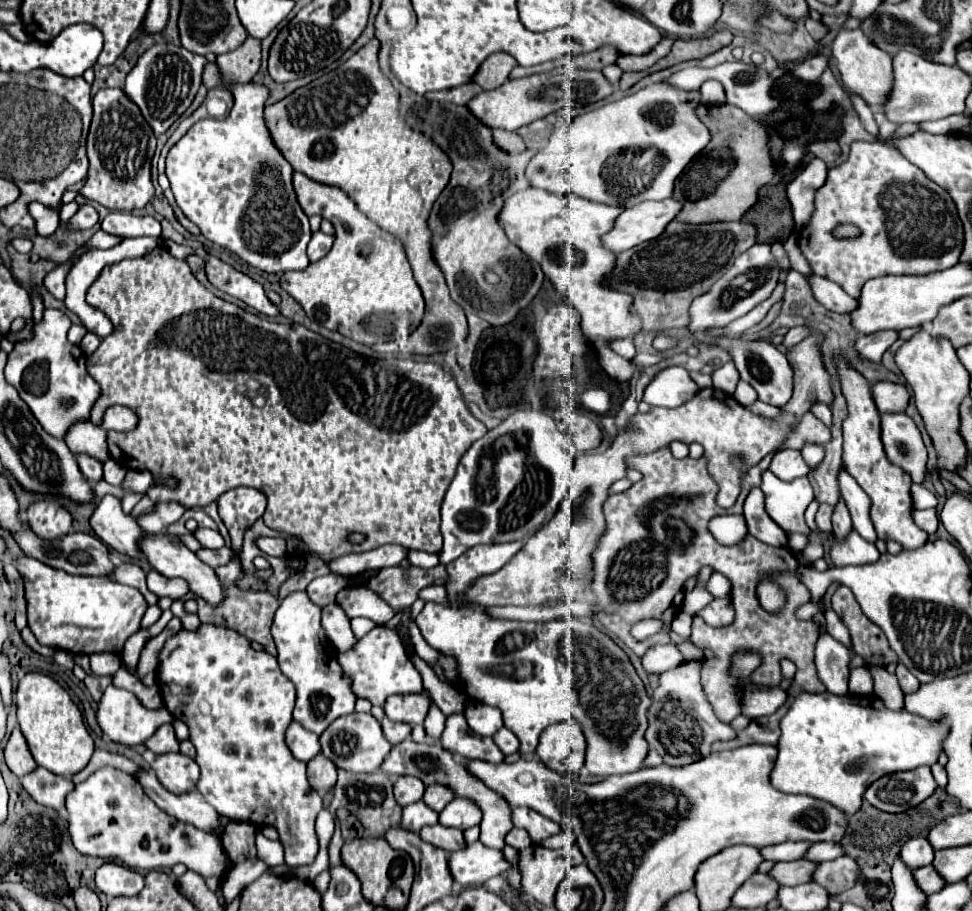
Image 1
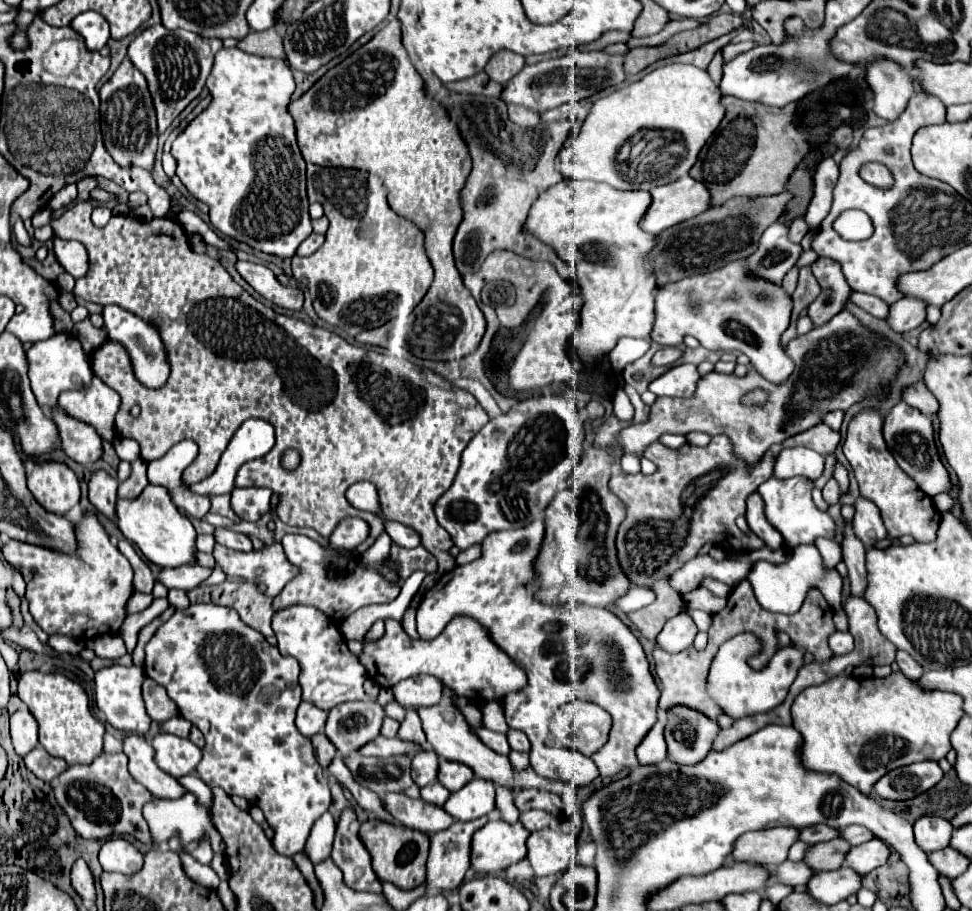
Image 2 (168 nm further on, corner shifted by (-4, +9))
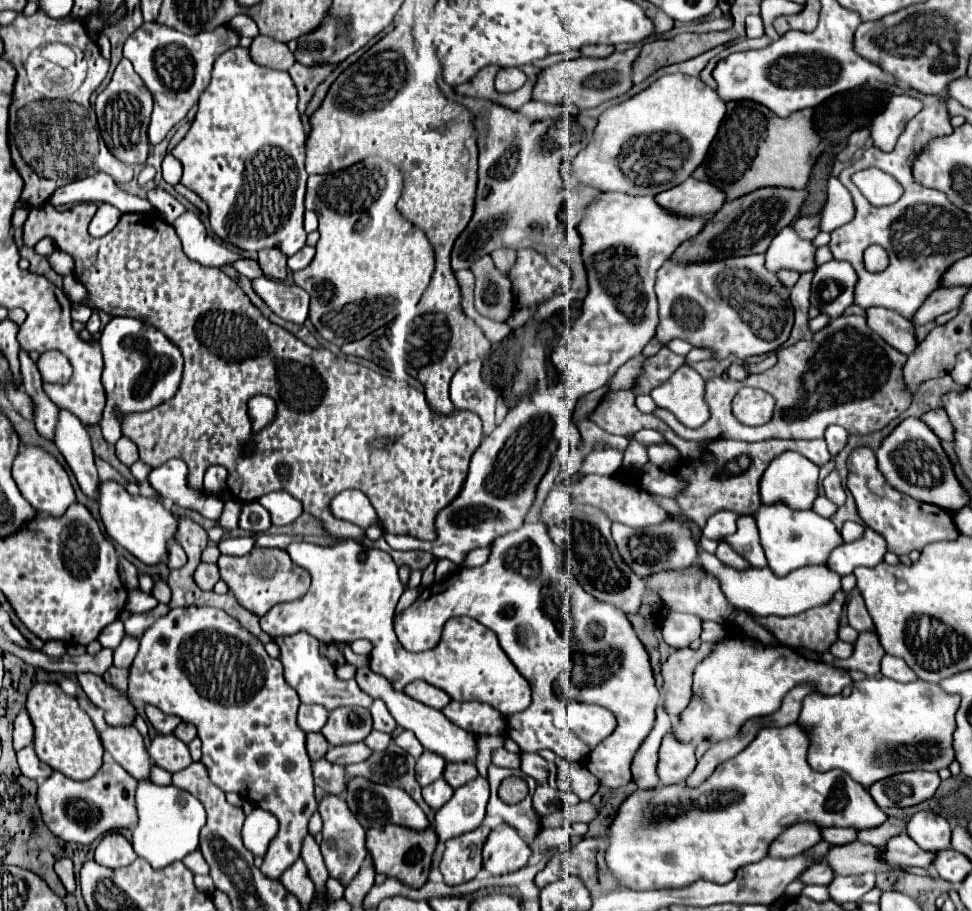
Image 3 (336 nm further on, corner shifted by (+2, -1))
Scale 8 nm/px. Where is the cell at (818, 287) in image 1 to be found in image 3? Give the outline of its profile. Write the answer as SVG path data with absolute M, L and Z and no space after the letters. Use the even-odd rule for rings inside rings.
M868 307L866 317L868 317L868 327L874 333L878 333L888 345L892 345L904 355L912 353L912 347L916 347L916 339L910 319L904 319L896 311L884 307Z

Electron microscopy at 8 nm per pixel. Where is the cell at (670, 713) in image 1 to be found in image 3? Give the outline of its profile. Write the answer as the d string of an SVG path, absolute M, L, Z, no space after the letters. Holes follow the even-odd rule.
M668 731L662 739L660 761L658 761L658 777L660 783L682 783L690 777L696 767L696 747L692 743L682 743L676 739L672 731Z

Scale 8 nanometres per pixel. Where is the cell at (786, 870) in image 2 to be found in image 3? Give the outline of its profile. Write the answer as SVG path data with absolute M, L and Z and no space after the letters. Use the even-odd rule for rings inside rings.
M814 863L812 867L808 867L800 877L798 881L804 883L804 885L828 885L832 881L834 873L828 865L824 863Z

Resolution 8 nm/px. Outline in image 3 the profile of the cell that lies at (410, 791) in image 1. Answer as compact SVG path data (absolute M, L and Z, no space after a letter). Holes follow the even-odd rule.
M428 751L422 753L422 757L416 761L416 779L420 783L420 787L426 787L430 783L434 783L436 779L442 777L446 763L444 759L440 759L440 755L432 755Z

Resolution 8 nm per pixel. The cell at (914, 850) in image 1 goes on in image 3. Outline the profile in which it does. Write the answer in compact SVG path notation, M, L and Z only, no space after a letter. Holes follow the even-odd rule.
M918 811L910 821L908 821L908 835L924 849L932 853L940 853L944 849L950 849L950 837L952 837L952 827L948 825L946 819L940 819L934 813L928 811Z

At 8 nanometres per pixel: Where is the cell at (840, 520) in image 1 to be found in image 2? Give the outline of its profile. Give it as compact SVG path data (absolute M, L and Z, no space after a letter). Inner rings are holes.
M846 523L846 529L844 529L842 549L844 549L844 563L848 567L848 577L850 577L850 585L852 585L852 595L854 597L864 597L864 591L866 591L866 561L864 561L864 553L866 553L866 549L854 537L850 523Z

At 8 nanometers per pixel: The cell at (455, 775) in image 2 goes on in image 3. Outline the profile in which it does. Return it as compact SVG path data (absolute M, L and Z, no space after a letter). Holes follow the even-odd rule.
M452 763L452 767L448 767L448 765L444 767L444 775L442 777L452 789L458 789L464 783L476 779L478 771L476 771L474 763Z

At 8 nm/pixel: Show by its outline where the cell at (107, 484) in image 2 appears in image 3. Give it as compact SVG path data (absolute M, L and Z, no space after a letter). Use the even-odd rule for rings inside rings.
M60 411L60 421L56 427L56 447L70 465L82 493L90 499L98 499L100 479L94 465L94 455L90 447L90 437L86 427L68 411Z

